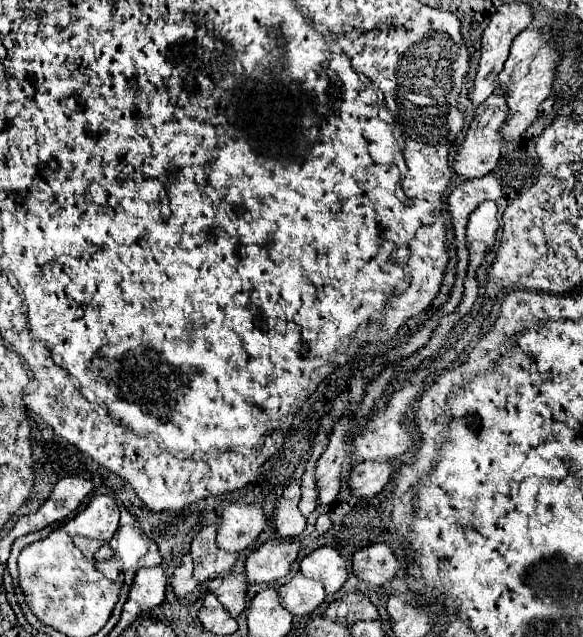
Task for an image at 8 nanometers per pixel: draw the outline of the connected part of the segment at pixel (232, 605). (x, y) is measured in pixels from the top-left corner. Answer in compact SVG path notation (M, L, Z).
M224 574L208 584L208 592L212 592L218 602L226 608L232 618L238 618L246 608L246 580L242 574Z

